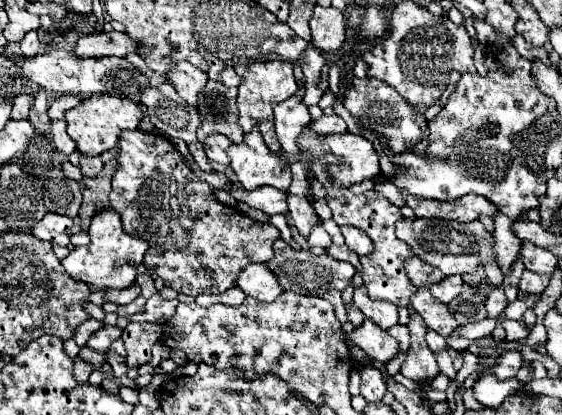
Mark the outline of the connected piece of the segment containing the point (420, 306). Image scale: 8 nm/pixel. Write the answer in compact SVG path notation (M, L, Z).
M419 287L417 293L411 297L413 309L425 319L427 327L437 331L443 337L449 337L455 329L457 329L457 321L453 319L453 315L449 313L447 305L443 305L441 301L437 301L427 287Z

